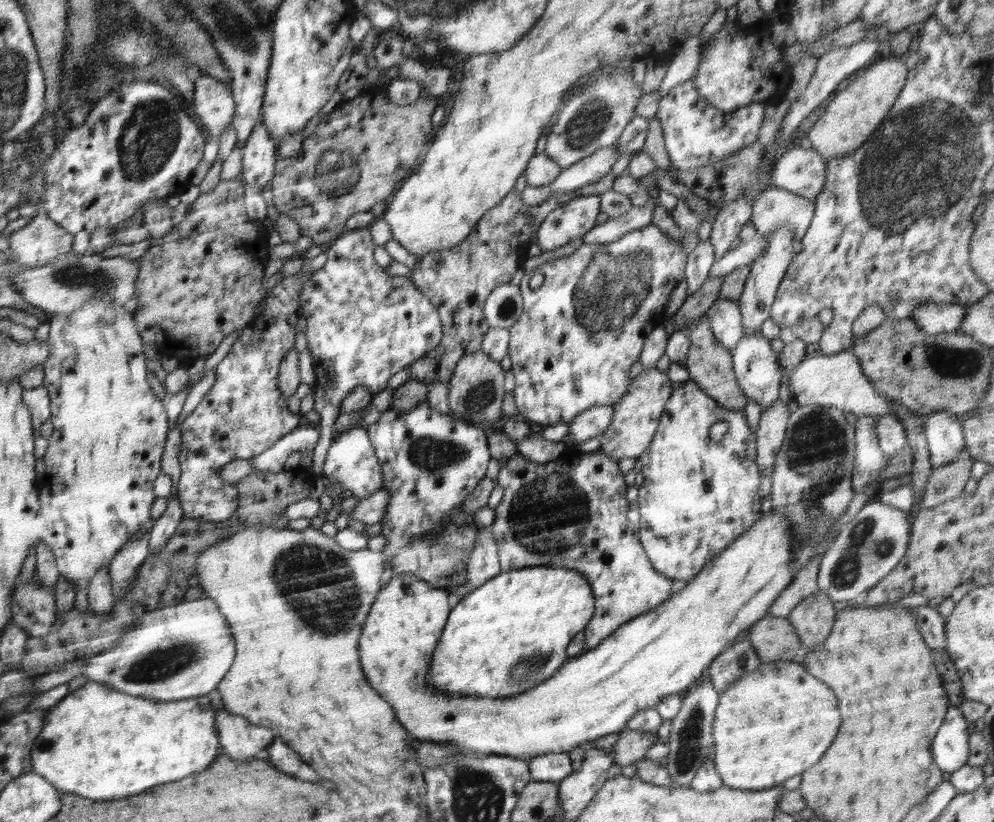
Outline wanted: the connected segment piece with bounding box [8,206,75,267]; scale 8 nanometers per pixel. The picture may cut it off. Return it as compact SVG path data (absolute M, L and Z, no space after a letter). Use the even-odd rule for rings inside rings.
M38 208L36 215L30 223L10 234L10 250L20 264L28 267L44 266L53 263L60 255L72 250L74 233L66 232L65 228L56 221L50 220Z

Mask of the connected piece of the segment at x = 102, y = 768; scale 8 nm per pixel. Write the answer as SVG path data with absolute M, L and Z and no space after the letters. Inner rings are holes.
M90 680L90 682L86 683L86 686L82 686L80 690L72 692L72 694L66 694L64 700L60 700L54 708L50 708L50 714L46 716L46 726L42 727L41 734L32 750L32 771L45 776L46 780L49 780L50 783L57 787L58 792L60 790L64 793L74 792L75 795L94 798L94 800L114 800L114 798L132 796L132 794L144 792L144 790L148 790L152 786L174 782L174 780L186 778L188 774L194 774L194 772L204 772L221 752L219 736L218 732L216 732L216 705L212 704L214 700L215 698L210 698L210 696L200 696L200 698L194 697L193 699L152 702L152 700L144 700L144 698L138 698L138 696L128 696L124 692L118 692L118 690L110 688L110 686L104 686L102 682Z

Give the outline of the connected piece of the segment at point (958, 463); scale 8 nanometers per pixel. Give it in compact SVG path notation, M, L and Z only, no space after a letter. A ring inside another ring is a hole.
M964 448L948 465L934 469L927 481L924 499L919 505L920 510L941 506L961 496L971 478L973 462L974 458Z

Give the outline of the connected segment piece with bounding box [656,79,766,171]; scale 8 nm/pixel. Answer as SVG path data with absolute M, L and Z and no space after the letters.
M694 81L674 87L662 97L658 104L656 118L663 130L666 152L674 169L692 170L706 164L714 164L722 158L732 156L740 148L758 141L760 128L766 114L766 105L752 103L752 120L750 122L727 122L727 114L712 106L698 95Z

